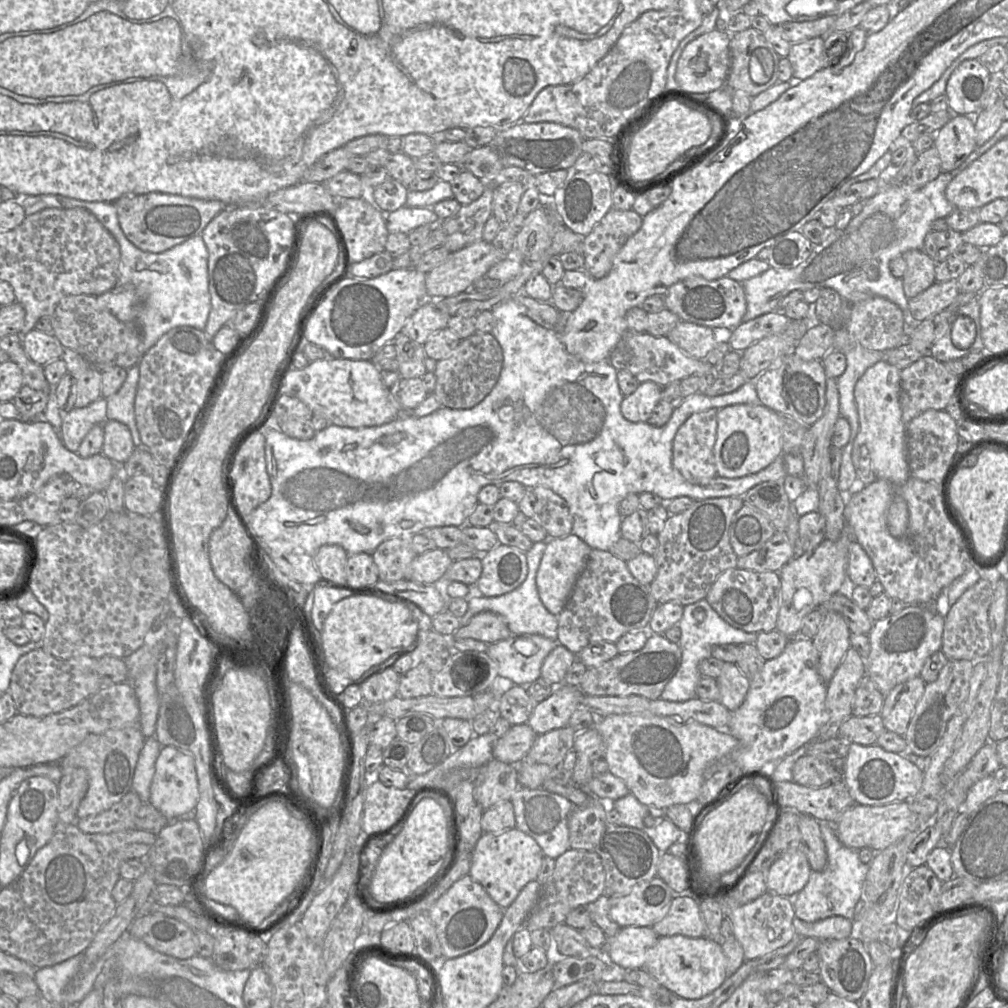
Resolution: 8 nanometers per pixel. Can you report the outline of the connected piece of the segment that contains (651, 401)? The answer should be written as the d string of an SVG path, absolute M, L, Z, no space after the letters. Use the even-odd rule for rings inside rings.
M647 381L639 384L630 395L624 396L620 411L630 422L647 422L655 406L662 400L663 387Z

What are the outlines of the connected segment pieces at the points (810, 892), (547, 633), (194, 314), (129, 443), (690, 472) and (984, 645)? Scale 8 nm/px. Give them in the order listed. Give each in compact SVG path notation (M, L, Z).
M820 822L820 830L827 852L827 865L822 871L811 871L809 880L793 901L795 916L805 922L816 922L832 916L853 920L854 907L863 896L863 883L869 865L860 861L858 850L844 846L832 823Z
M546 541L535 542L526 552L527 576L525 580L511 592L496 597L485 597L477 592L476 584L474 587L470 587L470 595L467 598L468 609L461 618L458 618L460 626L468 624L470 619L478 613L489 611L504 617L511 634L537 634L557 642L557 616L545 608L538 595L536 586L536 574L545 547Z
M61 195L21 196L26 216L47 208L72 209L83 208L91 212L99 222L111 233L120 247L119 277L113 289L97 296L100 305L105 306L120 321L132 323L143 330L143 353L146 353L169 330L179 326L190 326L204 331L211 310L211 297L208 281L208 250L201 235L192 237L185 242L161 252L142 251L132 244L123 233L112 202L83 201Z
M107 420L103 423L103 431L104 443L101 454L116 464L125 463L135 449L129 428L121 422Z
M709 410L691 415L677 430L672 444L672 465L690 483L707 482L717 476L713 449L717 435L717 411Z
M980 579L968 588L945 615L941 650L949 660L983 661L992 649L988 612L993 600L994 585Z

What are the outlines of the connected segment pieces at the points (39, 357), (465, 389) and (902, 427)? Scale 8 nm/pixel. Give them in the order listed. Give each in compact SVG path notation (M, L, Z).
M36 329L22 336L23 348L27 356L39 365L62 358L64 347L53 334L46 334Z
M476 332L463 339L446 358L437 361L433 394L442 407L468 409L480 403L496 385L503 365L503 352L492 333Z
M881 360L868 368L855 385L854 398L860 426L853 444L852 463L861 485L888 480L895 486L901 486L911 477L906 425L900 406L900 373L901 370Z

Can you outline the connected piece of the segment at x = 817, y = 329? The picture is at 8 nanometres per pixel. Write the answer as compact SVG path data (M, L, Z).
M811 324L793 353L803 360L822 360L833 350L835 330L825 324Z

